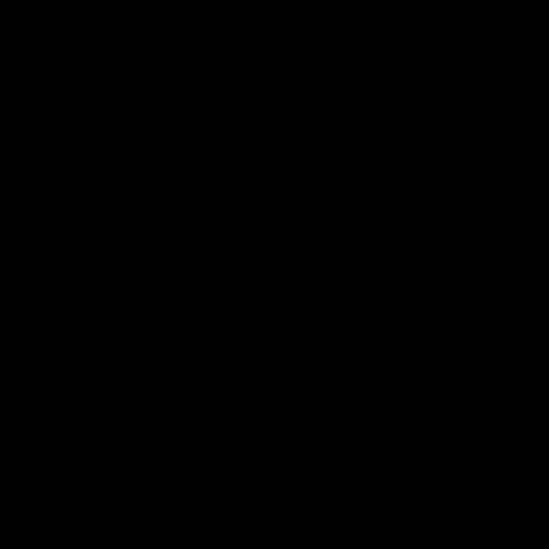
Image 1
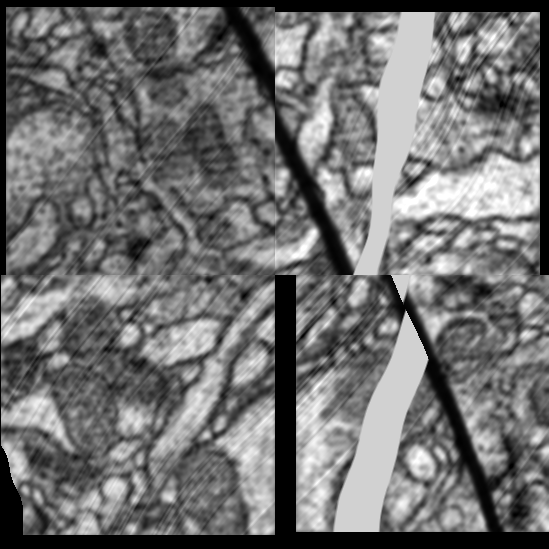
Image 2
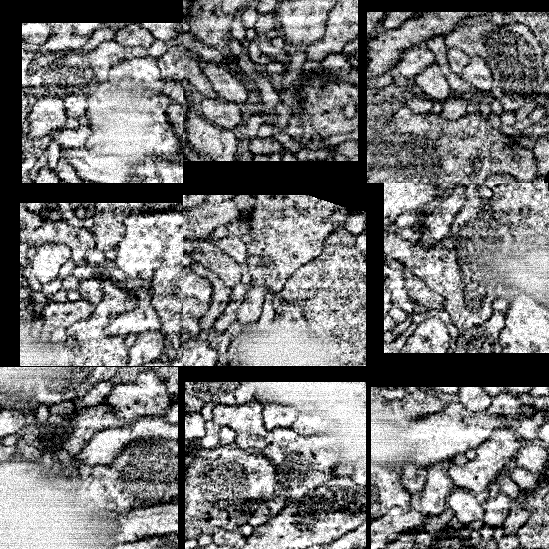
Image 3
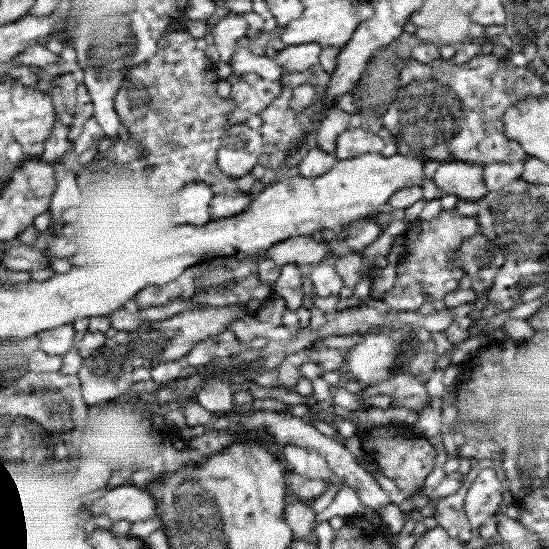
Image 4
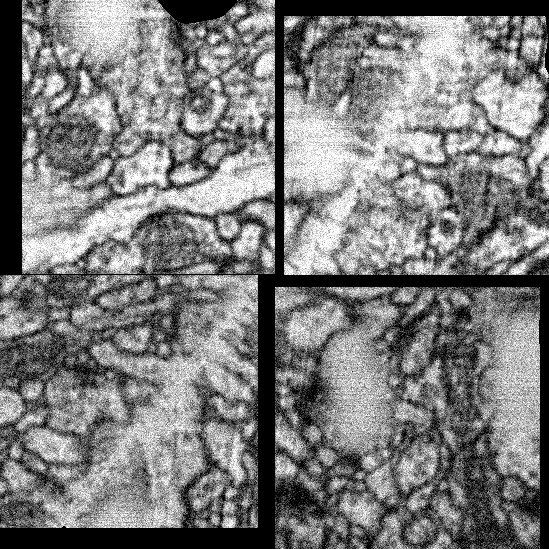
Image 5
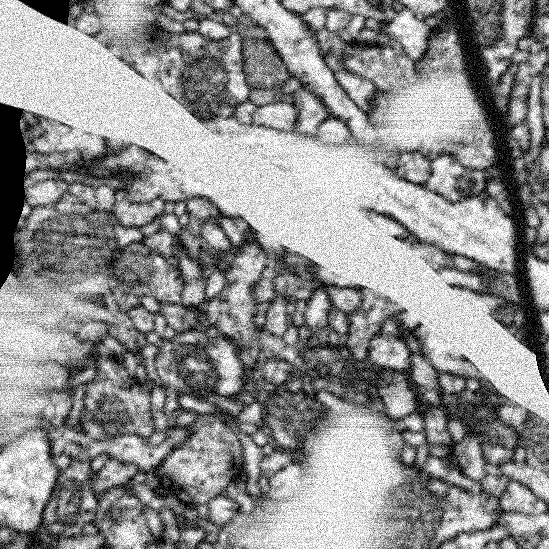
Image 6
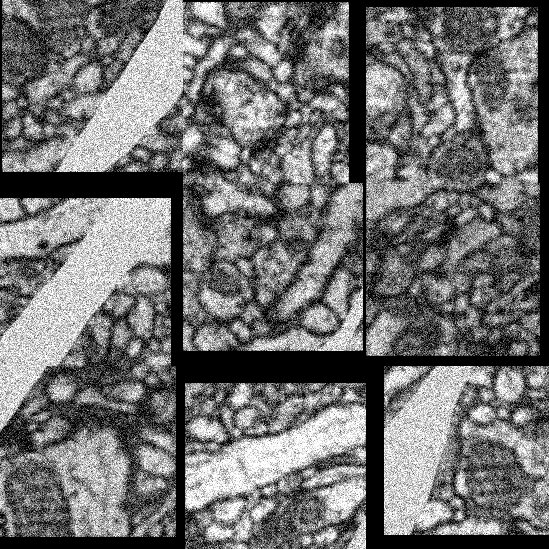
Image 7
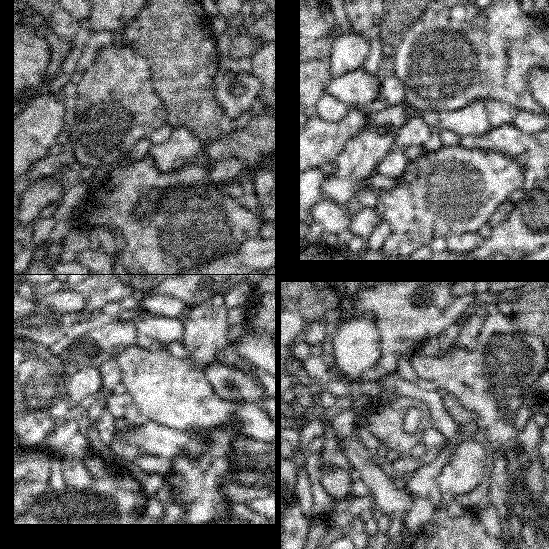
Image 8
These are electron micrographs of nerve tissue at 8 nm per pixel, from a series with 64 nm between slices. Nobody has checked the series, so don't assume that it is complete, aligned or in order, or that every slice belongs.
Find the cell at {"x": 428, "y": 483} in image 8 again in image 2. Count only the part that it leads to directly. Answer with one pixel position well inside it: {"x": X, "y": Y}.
{"x": 534, "y": 510}

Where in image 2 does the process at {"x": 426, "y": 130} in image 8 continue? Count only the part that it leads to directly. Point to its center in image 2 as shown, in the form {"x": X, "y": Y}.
{"x": 445, "y": 225}

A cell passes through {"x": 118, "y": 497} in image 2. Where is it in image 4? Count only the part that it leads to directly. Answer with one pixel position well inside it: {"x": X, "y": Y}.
{"x": 94, "y": 474}

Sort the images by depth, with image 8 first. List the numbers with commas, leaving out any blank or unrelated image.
8, 3, 5, 4, 7, 6, 2

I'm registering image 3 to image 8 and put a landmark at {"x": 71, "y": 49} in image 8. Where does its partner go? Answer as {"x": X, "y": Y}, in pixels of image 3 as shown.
{"x": 231, "y": 292}

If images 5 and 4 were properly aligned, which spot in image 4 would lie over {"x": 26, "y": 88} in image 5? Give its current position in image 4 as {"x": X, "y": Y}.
{"x": 61, "y": 131}

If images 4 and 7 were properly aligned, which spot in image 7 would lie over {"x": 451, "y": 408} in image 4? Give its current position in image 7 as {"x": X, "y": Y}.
{"x": 297, "y": 60}

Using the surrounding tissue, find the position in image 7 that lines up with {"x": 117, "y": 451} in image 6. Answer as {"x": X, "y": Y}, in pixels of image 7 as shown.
{"x": 326, "y": 89}

